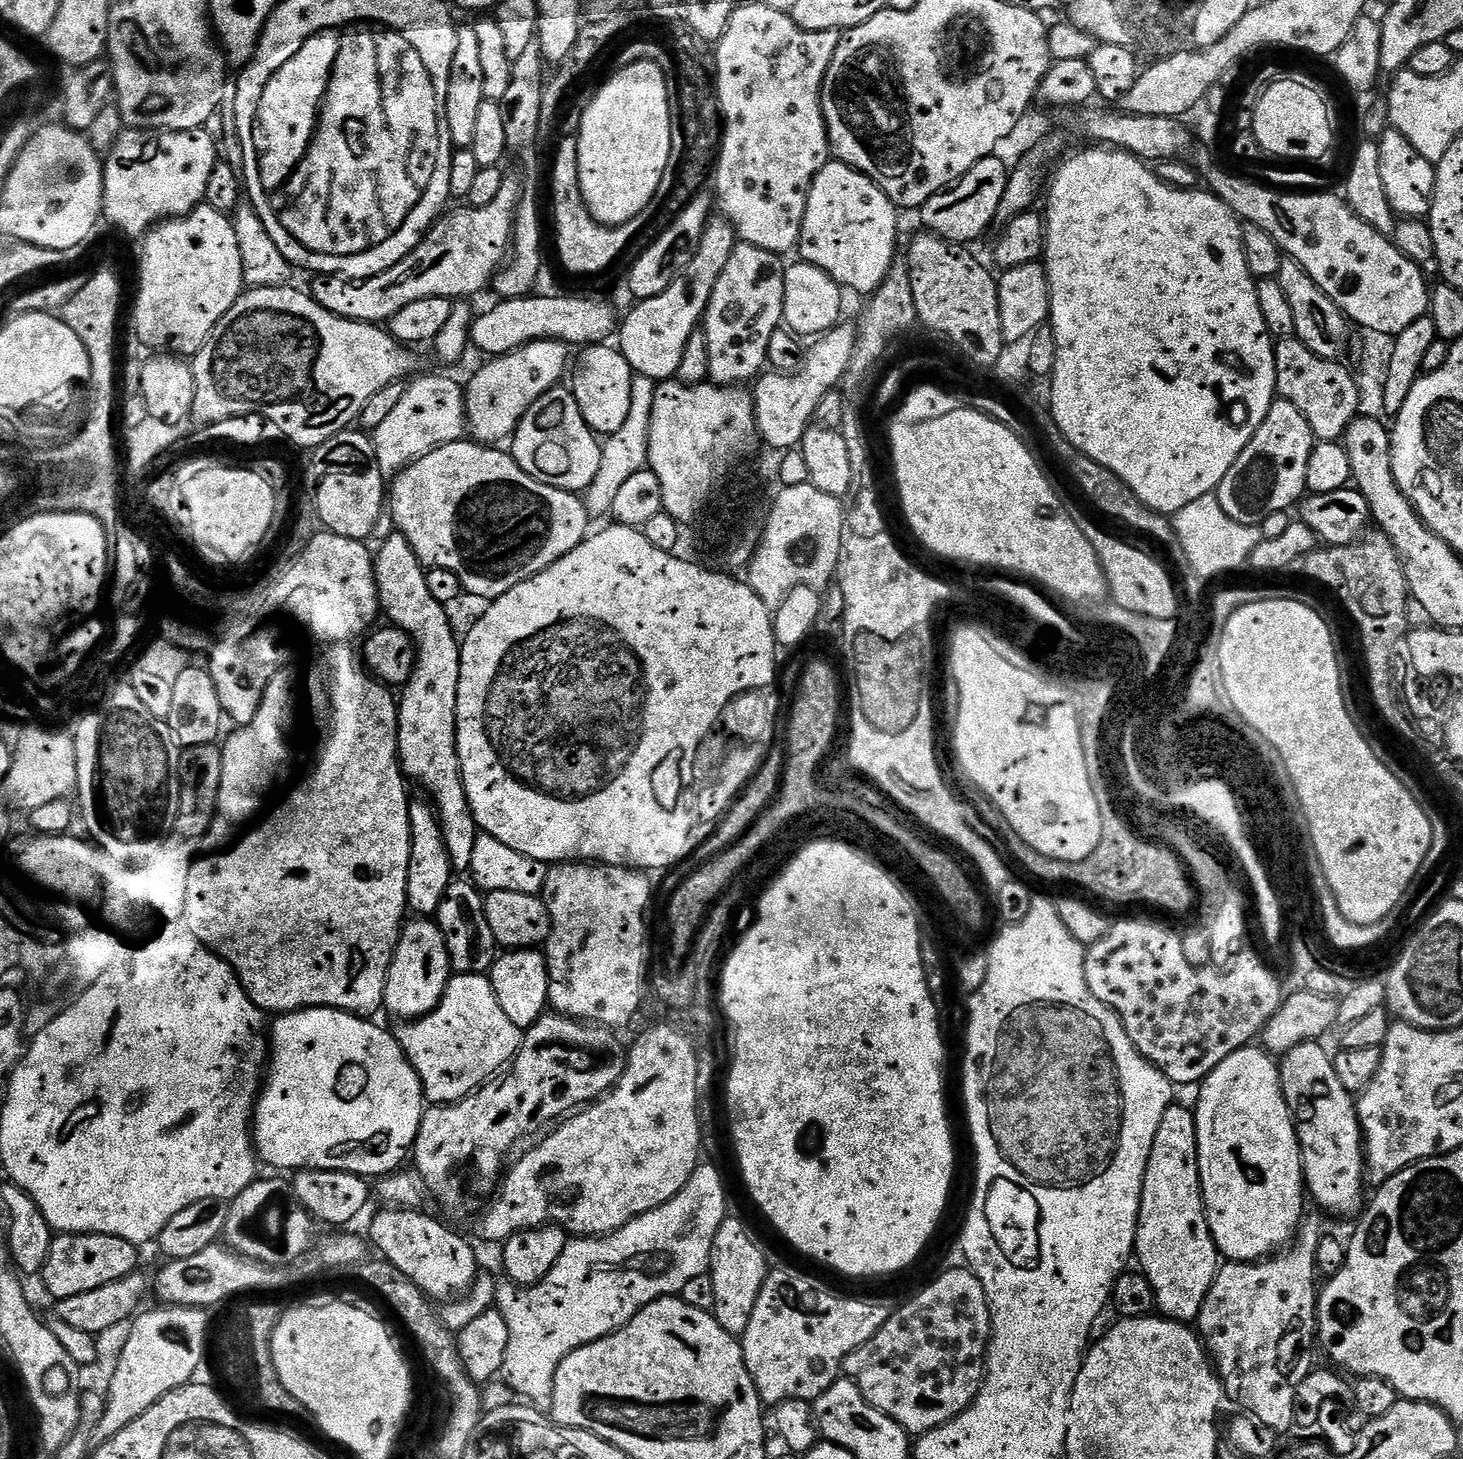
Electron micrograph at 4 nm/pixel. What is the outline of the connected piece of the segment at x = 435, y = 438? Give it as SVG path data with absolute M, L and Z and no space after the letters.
M424 376L405 387L398 407L374 429L378 466L385 478L399 476L412 461L466 436L466 392L448 376Z

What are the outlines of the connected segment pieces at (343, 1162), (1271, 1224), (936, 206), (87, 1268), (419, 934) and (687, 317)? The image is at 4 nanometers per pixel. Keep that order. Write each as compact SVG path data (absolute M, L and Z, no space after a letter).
M310 1008L306 1016L312 1060L292 1060L295 1038L288 1032L276 1036L274 1059L254 1113L254 1147L259 1159L272 1168L334 1170L365 1178L384 1178L395 1173L399 1169L396 1167L409 1159L426 1111L424 1087L404 1047L391 1031L352 1012Z
M1263 1047L1240 1048L1204 1079L1198 1091L1200 1101L1194 1104L1198 1166L1210 1234L1221 1257L1232 1262L1259 1261L1295 1237L1301 1227L1300 1215L1306 1201L1304 1161L1300 1159L1300 1143L1296 1137L1296 1126L1292 1123L1292 1111L1288 1109L1280 1085L1280 1069L1277 1061Z
M993 154L980 160L961 180L956 181L950 188L944 189L934 198L930 198L919 209L918 216L924 219L929 233L943 236L953 244L971 245L1000 215L1000 203L1006 194L1009 165L999 160L999 155Z
M60 1234L52 1241L52 1249L42 1273L44 1288L52 1295L53 1301L74 1298L74 1294L87 1294L90 1290L98 1290L98 1286L106 1286L106 1282L118 1282L131 1272L137 1271L140 1260L137 1245L113 1236L81 1236L79 1234Z
M416 918L413 924L405 923L386 978L386 1012L392 1016L401 1016L399 1019L404 1022L411 1022L432 1012L440 1005L453 975L452 963L448 957L444 936L440 932L440 925L428 918Z
M727 218L716 219L709 219L702 242L682 275L660 296L639 301L635 305L637 308L625 320L623 317L618 328L618 347L626 362L630 362L635 375L663 382L673 379L679 373L686 346L701 327L704 311L708 309L714 294L714 286L722 270L726 270L726 262L730 262L738 243L738 232L733 221Z

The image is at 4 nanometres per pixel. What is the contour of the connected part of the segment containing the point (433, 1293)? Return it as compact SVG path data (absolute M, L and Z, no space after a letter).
M388 1206L383 1209L372 1220L372 1225L366 1231L367 1239L370 1241L371 1247L376 1248L381 1257L387 1263L394 1265L400 1273L404 1275L404 1279L417 1284L424 1295L433 1301L448 1300L451 1296L463 1297L465 1293L476 1283L478 1266L476 1266L476 1252L455 1232L452 1228L447 1228L443 1224L443 1219L435 1220L432 1216L427 1216L424 1210L405 1210L395 1206Z

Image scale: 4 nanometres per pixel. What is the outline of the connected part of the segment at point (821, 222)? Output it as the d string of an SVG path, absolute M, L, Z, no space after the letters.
M830 162L814 178L812 188L808 191L807 210L798 245L799 259L803 263L826 270L826 274L830 274L841 289L853 288L856 292L875 293L887 280L888 272L897 259L896 231L899 230L900 224L896 221L896 215L896 205L890 202L887 194L869 176L863 176L848 164Z

